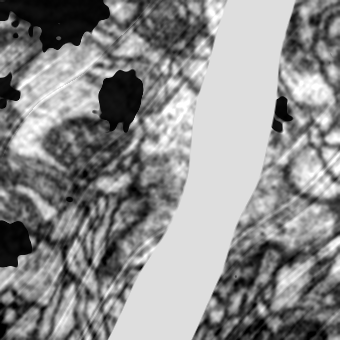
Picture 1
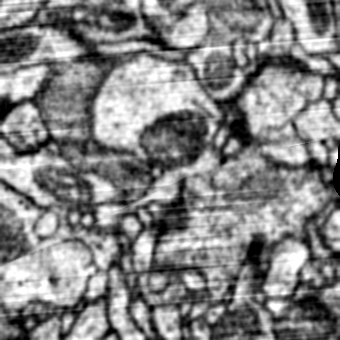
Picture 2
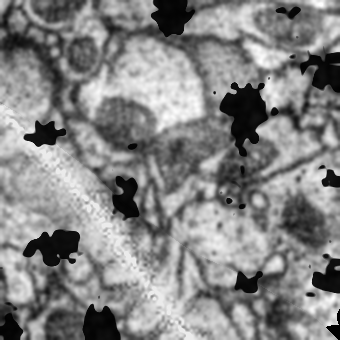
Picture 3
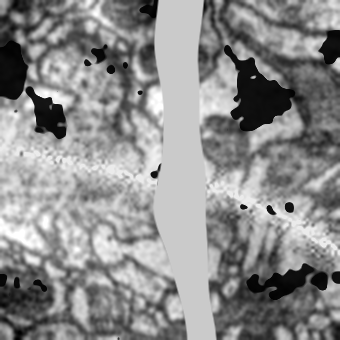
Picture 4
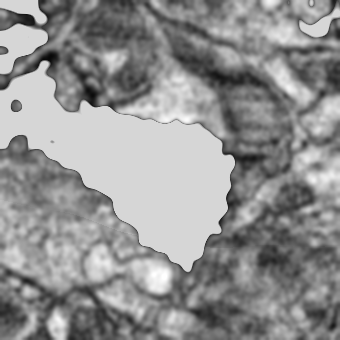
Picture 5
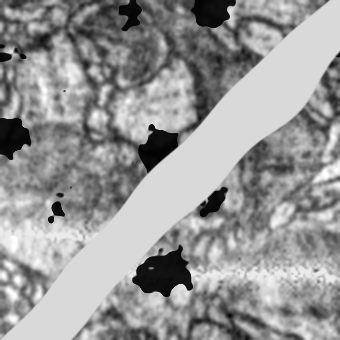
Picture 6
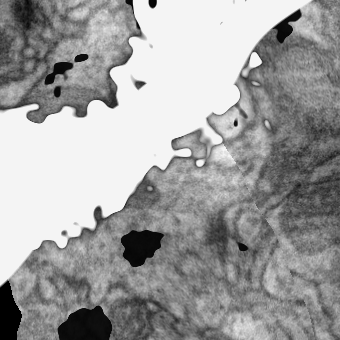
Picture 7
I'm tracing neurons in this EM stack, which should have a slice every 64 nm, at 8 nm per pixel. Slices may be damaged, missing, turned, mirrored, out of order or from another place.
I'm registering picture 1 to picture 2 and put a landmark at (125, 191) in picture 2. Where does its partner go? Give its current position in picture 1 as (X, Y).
(51, 203)

